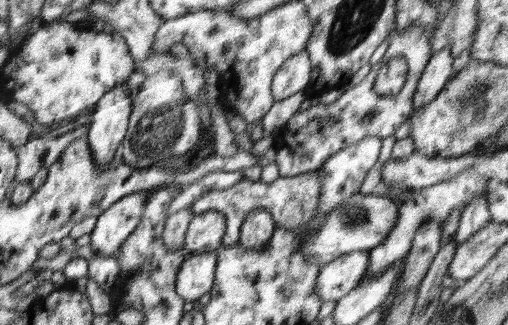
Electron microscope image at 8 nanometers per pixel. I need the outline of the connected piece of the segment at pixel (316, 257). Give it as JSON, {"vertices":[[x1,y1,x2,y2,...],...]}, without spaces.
{"vertices":[[378,190,371,194,354,194,343,205,338,205,326,213,320,223,321,230,316,235,310,235,308,241,304,241,306,245,302,247,302,252,306,258,312,258,320,266,324,266,347,253,372,251,382,245,397,225,400,210,398,204,399,201,392,201]]}

